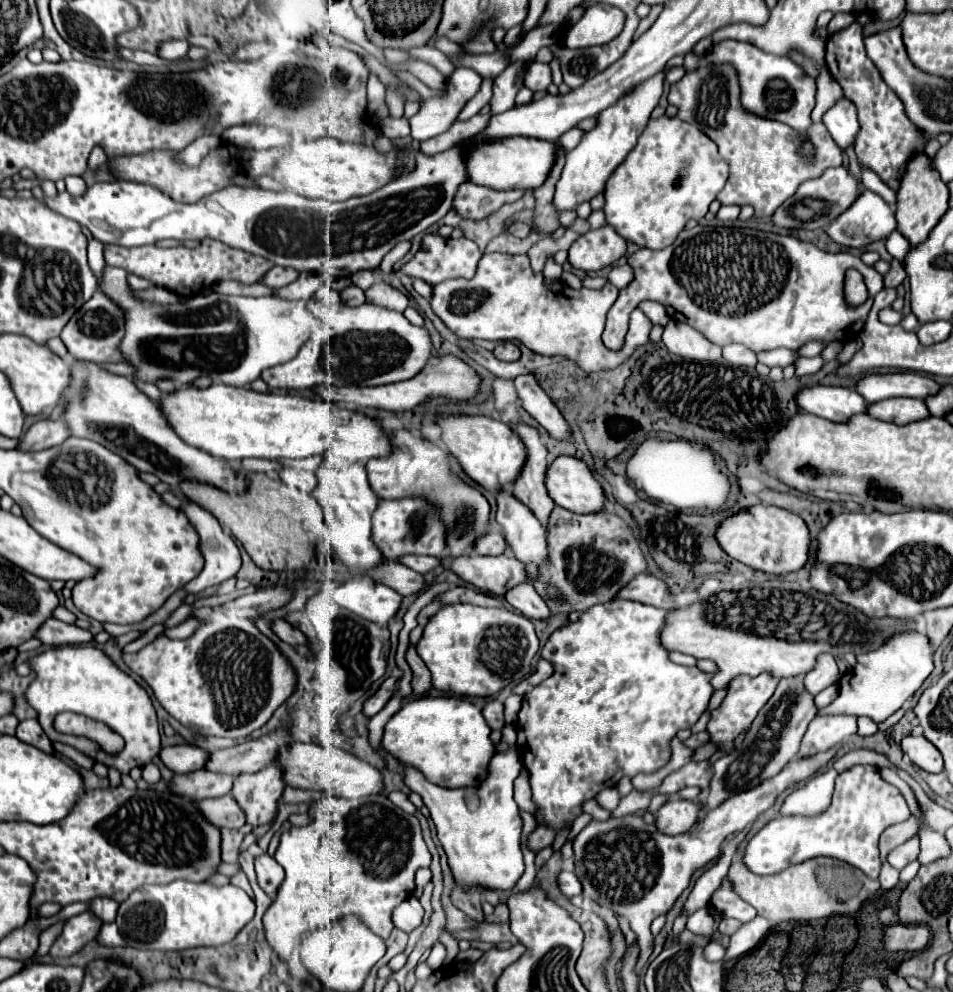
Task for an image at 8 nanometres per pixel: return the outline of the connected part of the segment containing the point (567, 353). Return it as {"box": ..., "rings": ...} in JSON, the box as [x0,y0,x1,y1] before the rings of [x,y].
{"box":[431,252,653,372],"rings":[[[493,252],[483,254],[471,280],[453,278],[433,286],[431,308],[459,338],[503,342],[519,340],[535,354],[563,356],[585,372],[601,372],[613,370],[629,360],[639,346],[649,342],[649,332],[653,328],[643,310],[635,308],[631,314],[625,348],[621,352],[609,352],[601,342],[601,334],[605,328],[605,316],[617,300],[617,294],[619,290],[609,282],[601,290],[589,290],[585,286],[581,290],[573,290],[563,280],[547,284],[543,272],[531,270],[525,254],[509,256]]]}

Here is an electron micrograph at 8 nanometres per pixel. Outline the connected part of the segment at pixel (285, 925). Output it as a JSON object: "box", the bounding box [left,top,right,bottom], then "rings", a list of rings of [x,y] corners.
{"box":[263,796,431,960],"rings":[[[329,796],[311,804],[309,810],[313,822],[303,828],[291,828],[281,836],[281,844],[275,852],[275,860],[285,870],[285,880],[263,916],[265,940],[271,950],[281,958],[289,960],[289,956],[297,950],[299,938],[305,932],[319,930],[329,926],[331,922],[355,914],[359,920],[379,938],[387,940],[393,922],[393,908],[409,898],[415,890],[415,870],[431,864],[431,854],[421,838],[419,820],[413,814],[403,812],[397,806],[387,808],[347,808],[347,806],[329,806]]]}

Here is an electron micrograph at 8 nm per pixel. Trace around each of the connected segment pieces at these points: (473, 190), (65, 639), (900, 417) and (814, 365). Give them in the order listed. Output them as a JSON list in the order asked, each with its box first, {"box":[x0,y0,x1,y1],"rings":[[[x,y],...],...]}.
[{"box":[451,184,525,220],"rings":[[[461,184],[453,198],[451,210],[465,220],[483,220],[497,212],[503,204],[515,202],[525,194],[525,190],[511,192],[493,192],[491,188],[481,188],[475,184]]]},{"box":[37,618,93,646],"rings":[[[49,618],[37,630],[37,638],[45,646],[81,646],[81,644],[89,644],[93,640],[93,634],[75,624],[65,624],[61,620]]]},{"box":[867,398,929,424],"rings":[[[917,398],[879,400],[877,404],[867,406],[867,414],[877,420],[885,420],[885,422],[893,422],[893,424],[909,424],[913,420],[921,420],[921,418],[929,416],[925,402],[917,400]]]},{"box":[795,356,825,376],"rings":[[[815,356],[815,358],[799,358],[799,360],[795,362],[795,366],[797,366],[797,374],[795,374],[795,376],[815,374],[823,364],[825,364],[825,360],[823,360],[821,356]]]}]

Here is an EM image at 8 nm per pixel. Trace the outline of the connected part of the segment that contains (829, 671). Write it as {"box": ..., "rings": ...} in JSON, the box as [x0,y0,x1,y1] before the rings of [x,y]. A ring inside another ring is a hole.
{"box":[805,654,841,696],"rings":[[[819,654],[815,668],[805,676],[805,688],[809,688],[809,692],[813,692],[813,696],[815,696],[821,690],[825,690],[827,686],[835,684],[839,676],[841,674],[837,670],[833,656],[831,654]]]}

